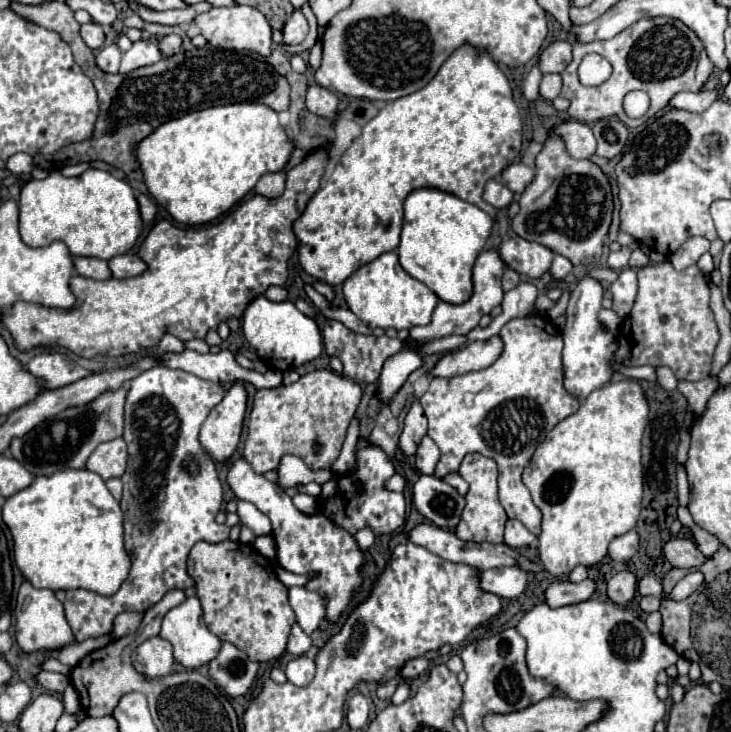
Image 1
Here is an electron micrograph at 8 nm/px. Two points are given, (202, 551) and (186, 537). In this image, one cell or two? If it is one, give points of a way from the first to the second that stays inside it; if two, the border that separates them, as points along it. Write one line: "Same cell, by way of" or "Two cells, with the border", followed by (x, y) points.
Two cells, with the border (194, 586), (194, 580), (190, 577), (187, 570), (187, 558), (192, 547), (201, 540), (219, 543), (229, 539)

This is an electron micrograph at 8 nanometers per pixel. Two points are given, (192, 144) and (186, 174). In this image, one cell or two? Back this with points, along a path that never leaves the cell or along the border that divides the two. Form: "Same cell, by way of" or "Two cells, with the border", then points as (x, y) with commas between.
Same cell, by way of (191, 159)

